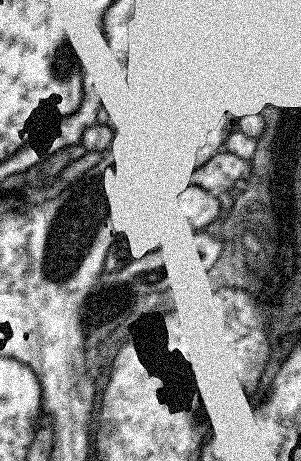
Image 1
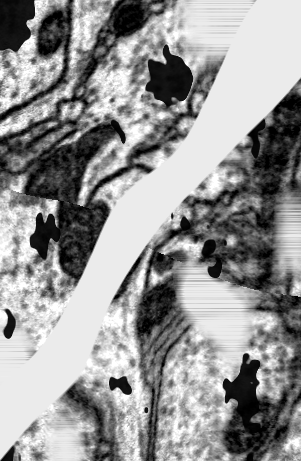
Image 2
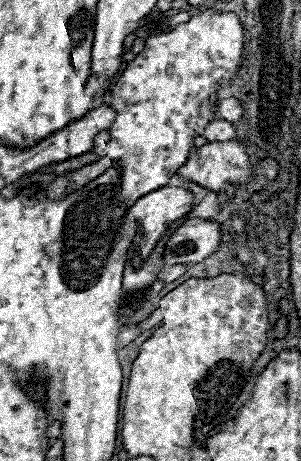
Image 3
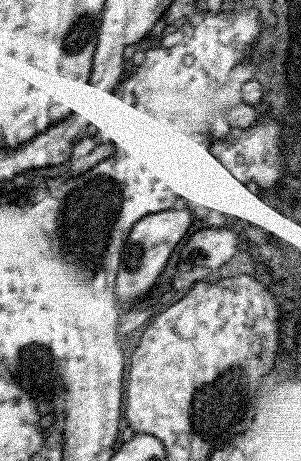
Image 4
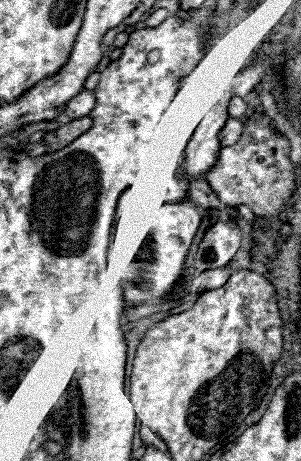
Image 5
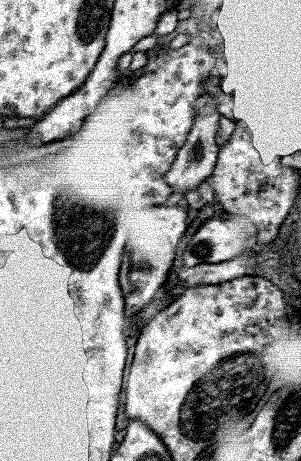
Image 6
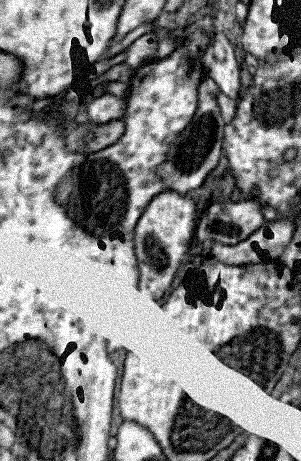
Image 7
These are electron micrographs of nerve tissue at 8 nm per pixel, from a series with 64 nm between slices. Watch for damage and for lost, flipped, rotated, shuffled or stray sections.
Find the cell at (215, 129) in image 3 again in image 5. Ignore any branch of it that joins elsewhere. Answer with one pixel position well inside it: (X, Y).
(230, 133)

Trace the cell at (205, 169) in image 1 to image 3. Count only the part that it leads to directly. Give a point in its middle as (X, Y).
(217, 163)

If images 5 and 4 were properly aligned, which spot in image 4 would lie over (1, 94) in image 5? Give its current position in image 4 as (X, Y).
(7, 134)

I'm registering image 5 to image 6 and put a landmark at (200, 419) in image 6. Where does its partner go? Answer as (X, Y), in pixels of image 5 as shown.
(206, 417)

